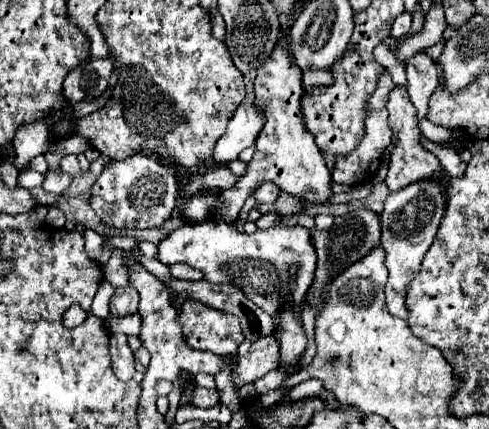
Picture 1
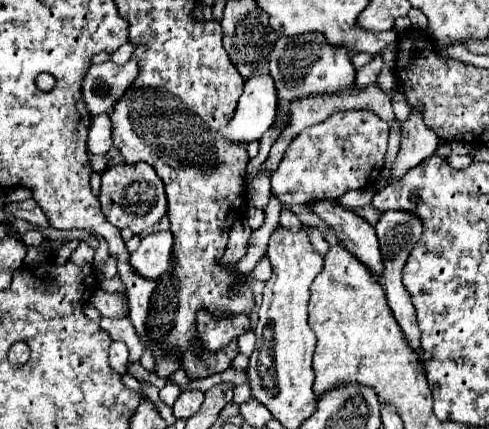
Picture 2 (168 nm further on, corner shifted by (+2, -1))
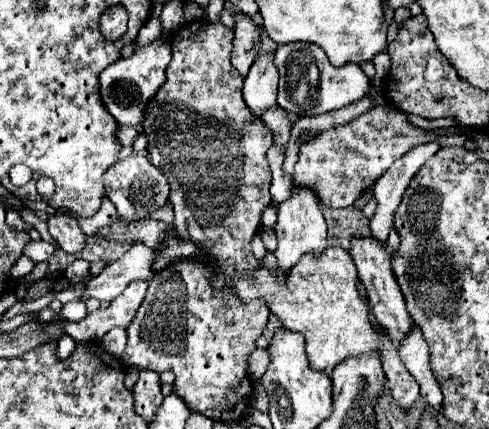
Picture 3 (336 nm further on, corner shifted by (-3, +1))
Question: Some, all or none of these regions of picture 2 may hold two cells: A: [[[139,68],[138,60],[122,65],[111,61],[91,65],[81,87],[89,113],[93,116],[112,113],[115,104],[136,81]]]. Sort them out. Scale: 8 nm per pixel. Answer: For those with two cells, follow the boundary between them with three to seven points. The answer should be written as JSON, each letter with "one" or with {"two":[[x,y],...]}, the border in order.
{"A":"one"}

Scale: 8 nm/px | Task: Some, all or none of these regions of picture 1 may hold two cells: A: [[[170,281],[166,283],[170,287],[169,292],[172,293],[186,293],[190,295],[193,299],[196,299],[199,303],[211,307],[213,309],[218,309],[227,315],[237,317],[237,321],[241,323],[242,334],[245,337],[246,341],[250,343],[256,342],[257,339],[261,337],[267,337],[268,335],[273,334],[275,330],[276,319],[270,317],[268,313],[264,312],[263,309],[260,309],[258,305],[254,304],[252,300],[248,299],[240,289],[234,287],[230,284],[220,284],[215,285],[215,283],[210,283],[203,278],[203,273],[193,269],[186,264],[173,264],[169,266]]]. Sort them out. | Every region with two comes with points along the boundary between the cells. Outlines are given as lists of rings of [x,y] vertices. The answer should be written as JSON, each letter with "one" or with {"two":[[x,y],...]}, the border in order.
{"A":{"two":[[172,277],[176,276],[188,280],[203,278]]}}

